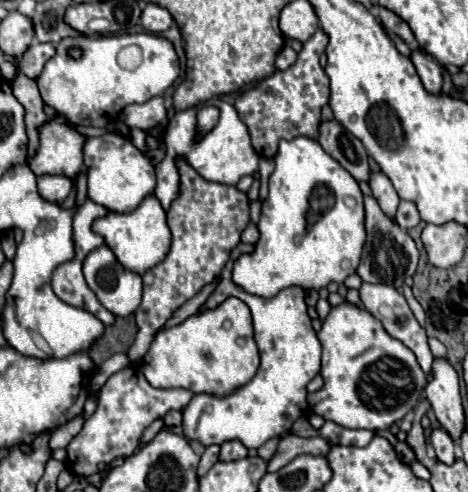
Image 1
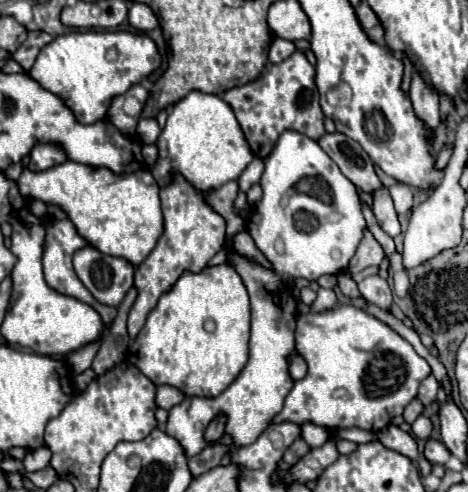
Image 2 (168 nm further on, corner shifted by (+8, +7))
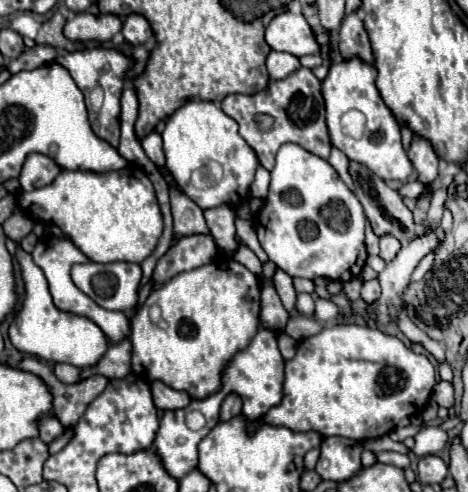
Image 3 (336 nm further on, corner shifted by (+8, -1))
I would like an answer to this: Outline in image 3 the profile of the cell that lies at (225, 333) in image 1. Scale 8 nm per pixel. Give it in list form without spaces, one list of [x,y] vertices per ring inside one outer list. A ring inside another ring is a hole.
[[[216,258],[190,272],[180,272],[160,288],[152,290],[132,316],[130,342],[134,374],[144,382],[160,380],[176,390],[188,392],[192,398],[216,392],[216,388],[220,388],[220,368],[224,368],[240,348],[246,348],[258,332],[260,284],[260,278],[234,258]]]

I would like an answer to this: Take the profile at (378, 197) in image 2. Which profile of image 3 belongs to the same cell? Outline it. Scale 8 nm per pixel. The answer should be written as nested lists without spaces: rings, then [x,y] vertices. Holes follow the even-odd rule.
[[[382,236],[380,238],[380,258],[384,262],[394,260],[394,256],[400,252],[400,242],[392,240],[392,236]]]

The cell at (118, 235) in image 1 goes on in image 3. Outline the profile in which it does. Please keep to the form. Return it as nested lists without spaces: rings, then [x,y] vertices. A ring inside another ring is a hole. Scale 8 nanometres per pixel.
[[[124,166],[122,170],[106,174],[62,170],[52,184],[36,192],[18,194],[18,204],[26,216],[34,212],[42,222],[56,224],[92,262],[140,264],[154,252],[164,230],[156,190],[146,172],[138,166]]]

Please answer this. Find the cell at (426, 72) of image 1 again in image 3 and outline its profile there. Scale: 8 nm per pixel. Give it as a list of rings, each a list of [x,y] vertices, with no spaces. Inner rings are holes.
[[[414,136],[410,150],[408,150],[408,158],[418,174],[418,180],[422,184],[430,184],[436,180],[438,176],[438,156],[432,150],[432,144],[420,136]]]

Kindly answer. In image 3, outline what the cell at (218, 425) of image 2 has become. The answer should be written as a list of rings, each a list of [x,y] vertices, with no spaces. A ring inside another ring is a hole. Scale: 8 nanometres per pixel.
[[[228,394],[222,402],[222,410],[220,410],[220,420],[230,420],[232,416],[238,416],[242,410],[242,398],[238,394]]]

